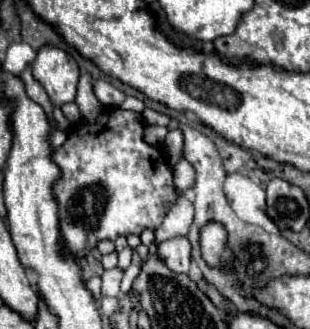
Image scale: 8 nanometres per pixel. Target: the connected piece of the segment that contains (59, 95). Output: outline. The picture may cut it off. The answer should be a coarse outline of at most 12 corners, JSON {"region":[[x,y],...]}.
{"region":[[42,47],[32,75],[52,105],[74,101],[80,69],[66,51]]}

